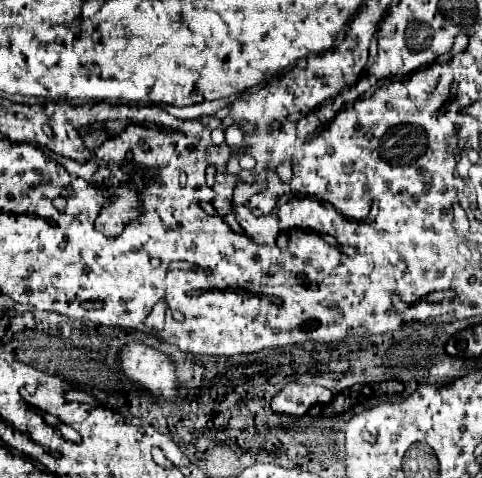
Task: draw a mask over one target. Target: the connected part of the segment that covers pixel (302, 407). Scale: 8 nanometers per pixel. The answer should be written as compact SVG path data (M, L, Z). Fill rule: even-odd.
M287 384L279 394L273 396L271 408L279 414L303 416L313 404L331 402L333 394L323 386L303 386L303 384Z

